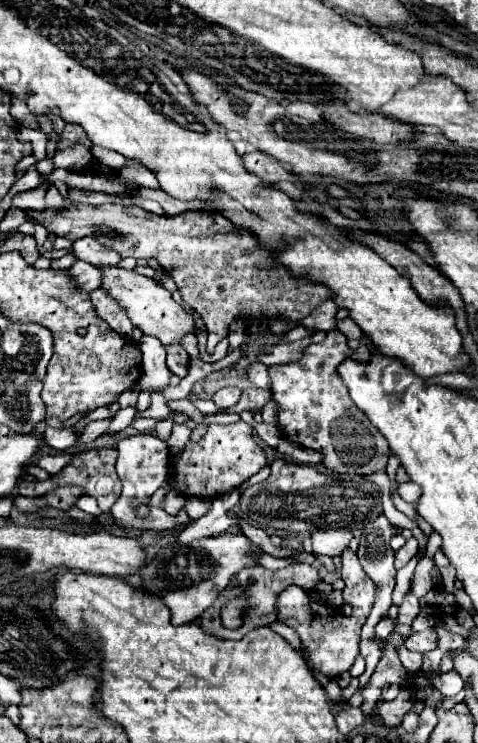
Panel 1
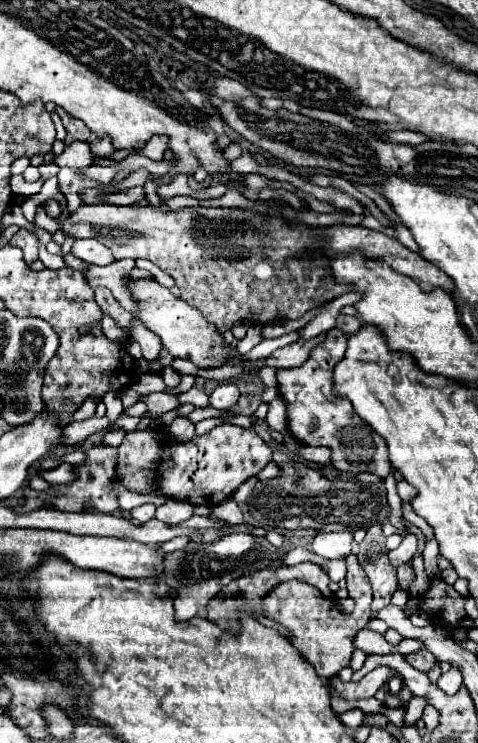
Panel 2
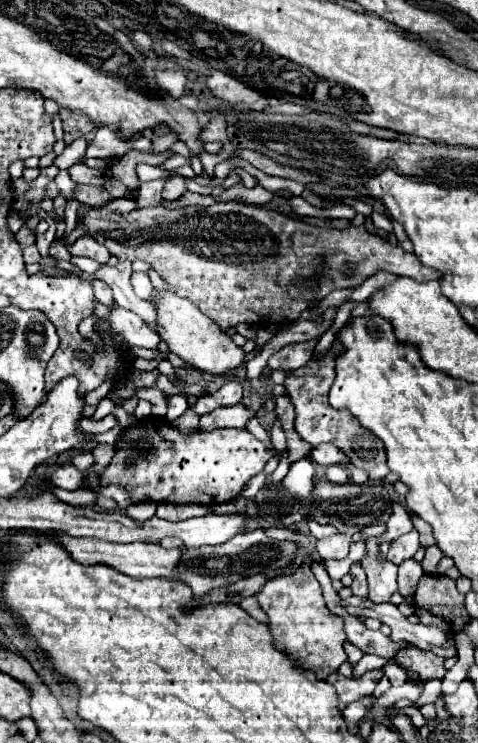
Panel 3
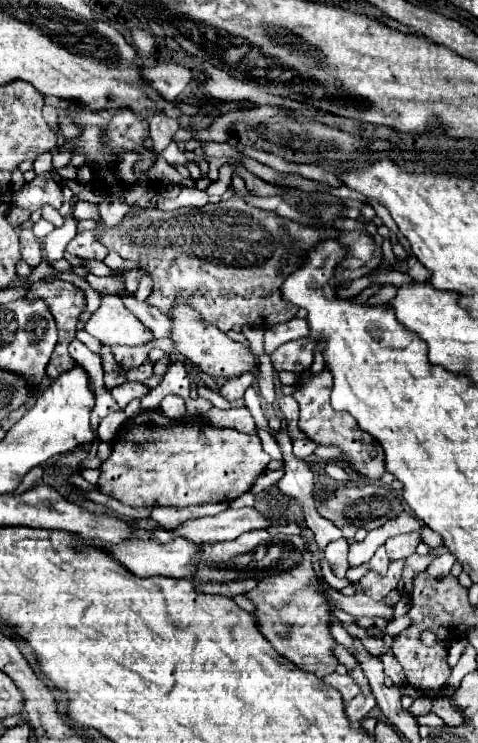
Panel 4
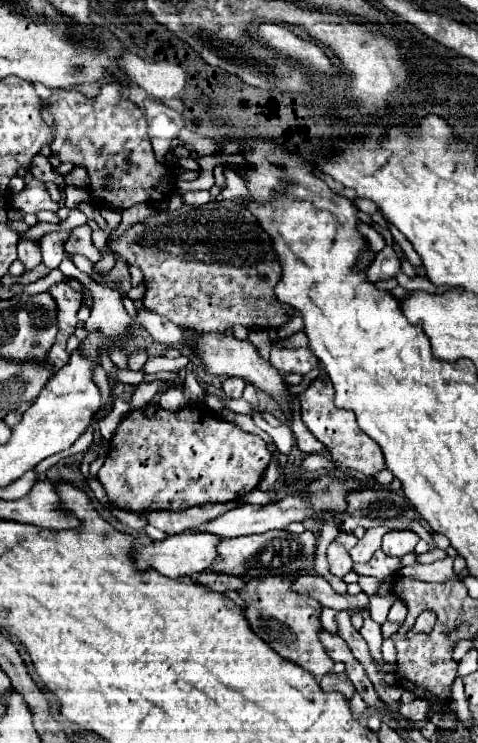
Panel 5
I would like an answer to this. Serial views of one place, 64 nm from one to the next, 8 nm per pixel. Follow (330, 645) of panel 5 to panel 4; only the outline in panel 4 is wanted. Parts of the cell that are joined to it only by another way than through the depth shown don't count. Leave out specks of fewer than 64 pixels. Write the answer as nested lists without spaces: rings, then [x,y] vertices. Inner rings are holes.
[[[336,644],[336,646],[334,646],[334,656],[336,656],[336,660],[338,660],[340,664],[344,664],[346,668],[348,668],[348,666],[352,666],[352,664],[358,664],[358,662],[356,662],[356,658],[354,658],[354,656],[344,648],[344,646],[340,646],[340,644]]]

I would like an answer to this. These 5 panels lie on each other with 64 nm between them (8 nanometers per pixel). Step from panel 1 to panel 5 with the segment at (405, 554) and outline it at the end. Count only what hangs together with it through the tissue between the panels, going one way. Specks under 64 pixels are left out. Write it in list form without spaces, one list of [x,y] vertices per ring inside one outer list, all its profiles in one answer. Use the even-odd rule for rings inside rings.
[[[390,530],[382,538],[382,550],[388,556],[404,556],[414,550],[418,540],[418,534],[414,534],[412,530]]]

